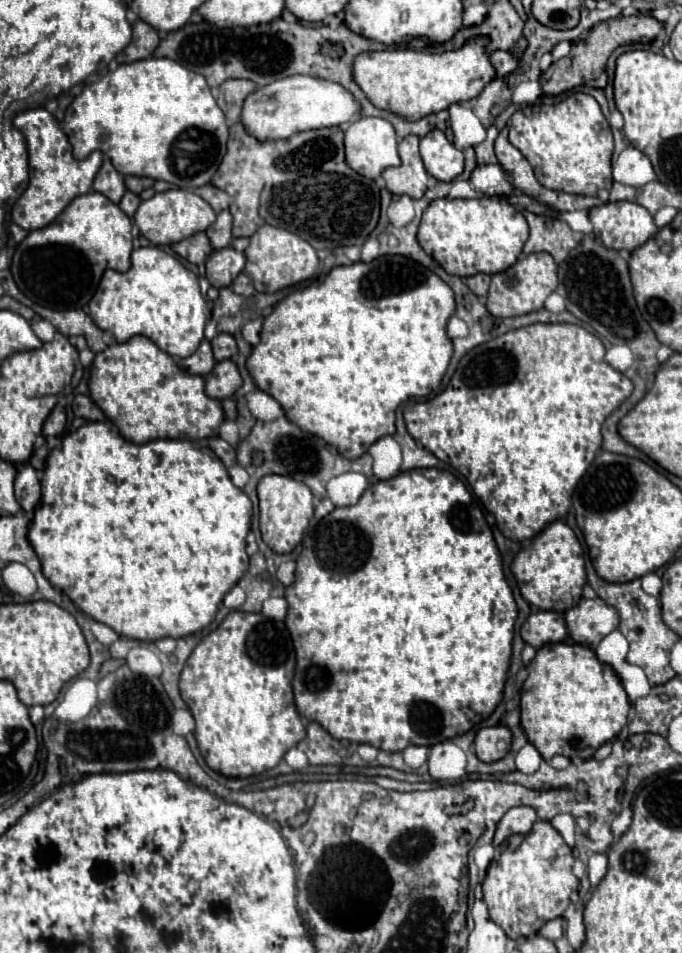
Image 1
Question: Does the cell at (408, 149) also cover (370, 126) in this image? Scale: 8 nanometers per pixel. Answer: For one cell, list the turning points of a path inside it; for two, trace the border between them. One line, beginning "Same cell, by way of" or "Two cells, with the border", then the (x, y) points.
Two cells, with the border (382, 175), (383, 171), (385, 171), (385, 169), (388, 169), (389, 167), (401, 166), (402, 161), (401, 157), (399, 157), (398, 152), (399, 140)

